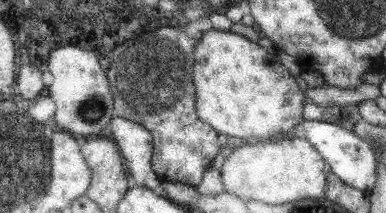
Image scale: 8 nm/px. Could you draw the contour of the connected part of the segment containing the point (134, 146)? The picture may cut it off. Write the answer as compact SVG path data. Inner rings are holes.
M112 117L109 129L113 141L124 154L125 165L128 165L129 175L135 179L135 183L156 190L157 194L163 196L163 180L152 167L155 143L150 131L143 125L123 117Z

